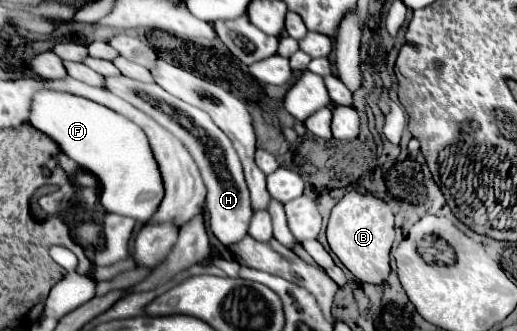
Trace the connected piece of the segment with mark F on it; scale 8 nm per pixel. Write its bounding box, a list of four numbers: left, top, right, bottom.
[29,91,163,223]

